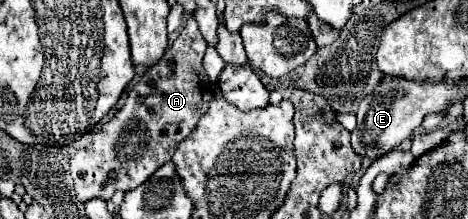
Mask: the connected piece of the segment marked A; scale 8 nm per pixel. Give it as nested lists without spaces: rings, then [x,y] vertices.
[[[189,16],[187,24],[181,28],[181,34],[173,42],[173,46],[167,48],[159,64],[147,68],[143,78],[129,90],[123,108],[109,122],[99,124],[95,132],[87,138],[87,144],[81,150],[77,150],[73,158],[69,158],[69,174],[73,178],[75,192],[81,202],[93,198],[109,200],[117,190],[129,192],[141,186],[145,180],[149,180],[149,176],[153,176],[157,168],[161,168],[165,162],[171,160],[177,144],[195,130],[199,118],[207,112],[209,96],[213,96],[213,84],[203,70],[205,50],[207,44],[197,28],[197,20]]]

